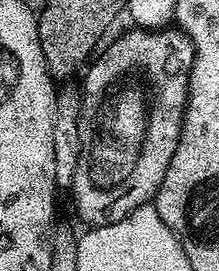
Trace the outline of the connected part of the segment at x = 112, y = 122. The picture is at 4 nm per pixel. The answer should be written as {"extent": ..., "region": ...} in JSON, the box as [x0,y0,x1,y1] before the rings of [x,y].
{"extent":[70,28,193,227],"region":[[[132,28],[129,34],[112,43],[109,41],[103,47],[105,55],[103,50],[97,53],[87,67],[88,75],[84,78],[80,99],[82,152],[78,156],[78,168],[74,168],[70,193],[77,216],[88,222],[84,224],[89,227],[114,224],[134,208],[151,203],[166,176],[166,168],[170,168],[184,118],[188,71],[192,69],[193,56],[191,43],[179,33],[171,34],[170,31],[168,28],[151,31]]]}

